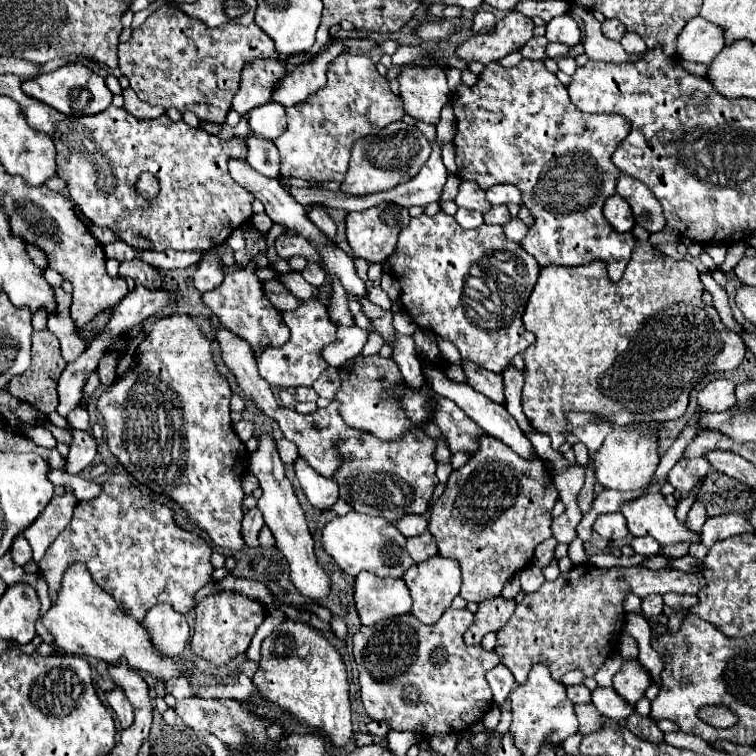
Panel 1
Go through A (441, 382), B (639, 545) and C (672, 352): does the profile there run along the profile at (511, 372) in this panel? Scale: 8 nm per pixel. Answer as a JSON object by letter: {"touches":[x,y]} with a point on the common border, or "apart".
{"A":{"touches":[514,418]},"B":"apart","C":{"touches":[521,403]}}

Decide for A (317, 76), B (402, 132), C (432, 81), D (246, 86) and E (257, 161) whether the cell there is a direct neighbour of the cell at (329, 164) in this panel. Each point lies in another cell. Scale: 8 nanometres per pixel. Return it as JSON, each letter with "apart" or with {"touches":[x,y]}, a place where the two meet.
{"A":{"touches":[324,82]},"B":{"touches":[360,138]},"C":{"touches":[402,103]},"D":"apart","E":{"touches":[279,157]}}

